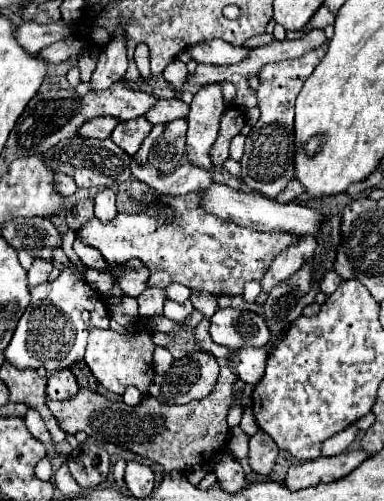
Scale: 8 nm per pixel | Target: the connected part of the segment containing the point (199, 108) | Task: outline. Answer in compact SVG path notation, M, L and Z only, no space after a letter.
M219 83L201 87L193 95L191 111L187 115L187 123L189 123L187 155L191 165L213 169L213 163L209 159L209 149L217 139L219 119L223 111L225 111L225 101Z

